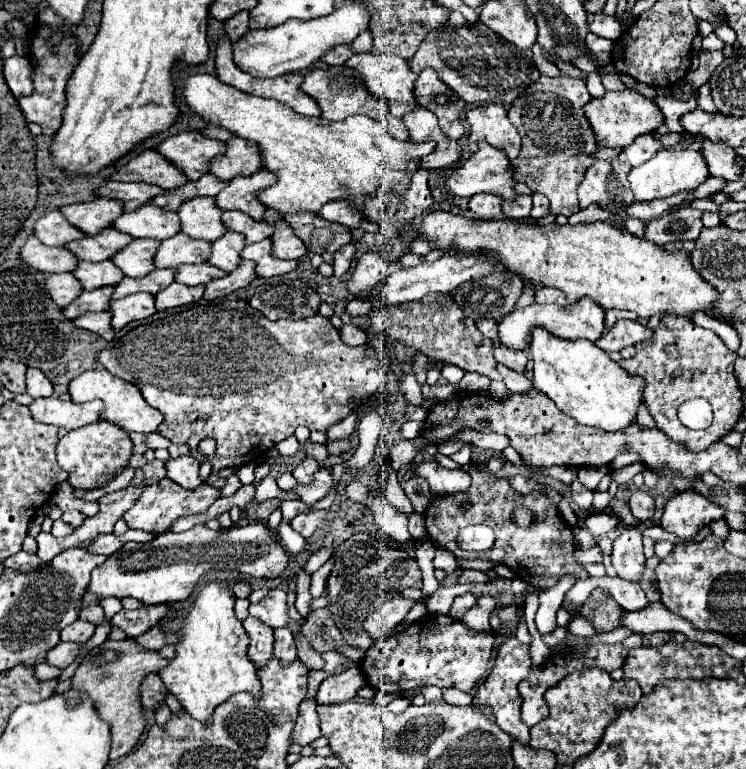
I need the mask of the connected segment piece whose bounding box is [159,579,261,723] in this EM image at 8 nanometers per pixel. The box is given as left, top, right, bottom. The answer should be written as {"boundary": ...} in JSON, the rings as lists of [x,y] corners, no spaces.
{"boundary":[[[207,581],[199,589],[191,611],[179,625],[179,641],[173,645],[173,661],[159,671],[165,687],[195,719],[203,723],[211,723],[213,709],[233,693],[249,691],[259,697],[261,691],[259,679],[255,677],[255,665],[247,659],[247,633],[235,617],[233,605],[235,595],[227,581]]]}

